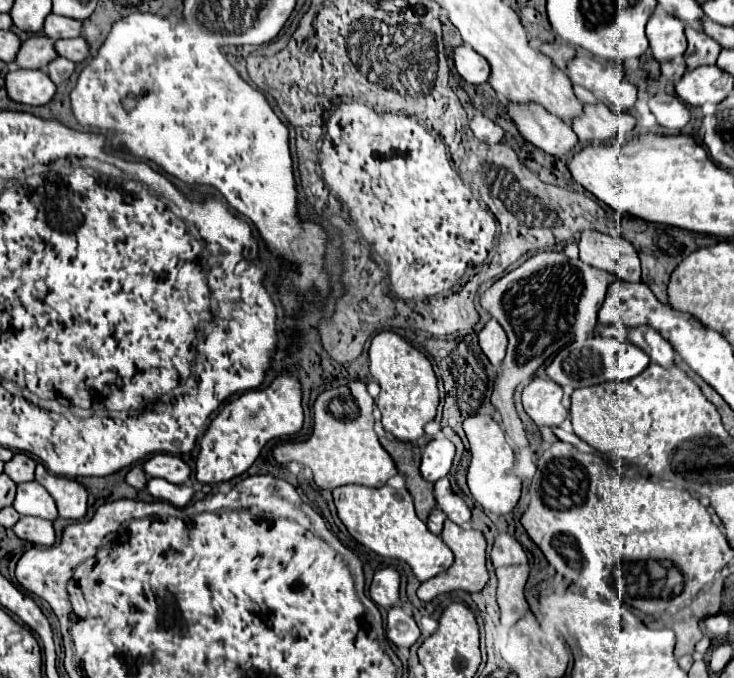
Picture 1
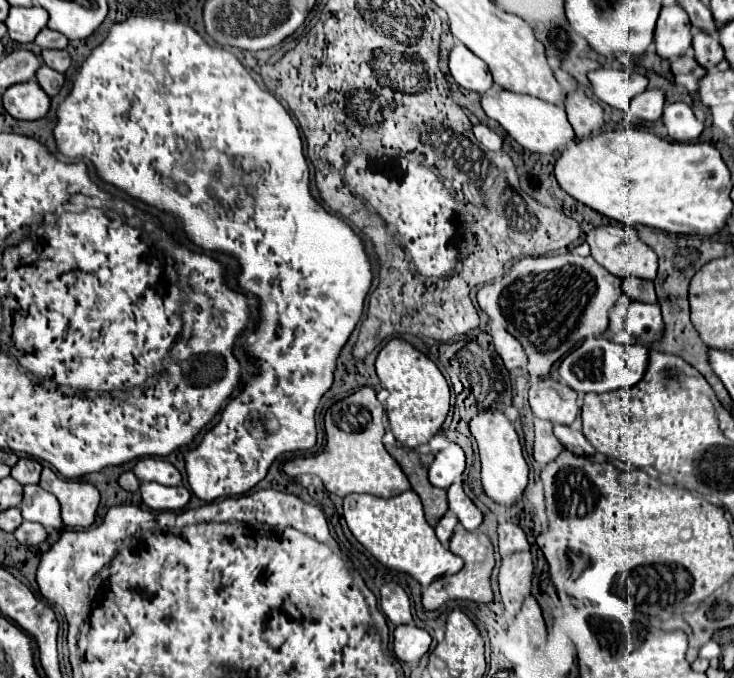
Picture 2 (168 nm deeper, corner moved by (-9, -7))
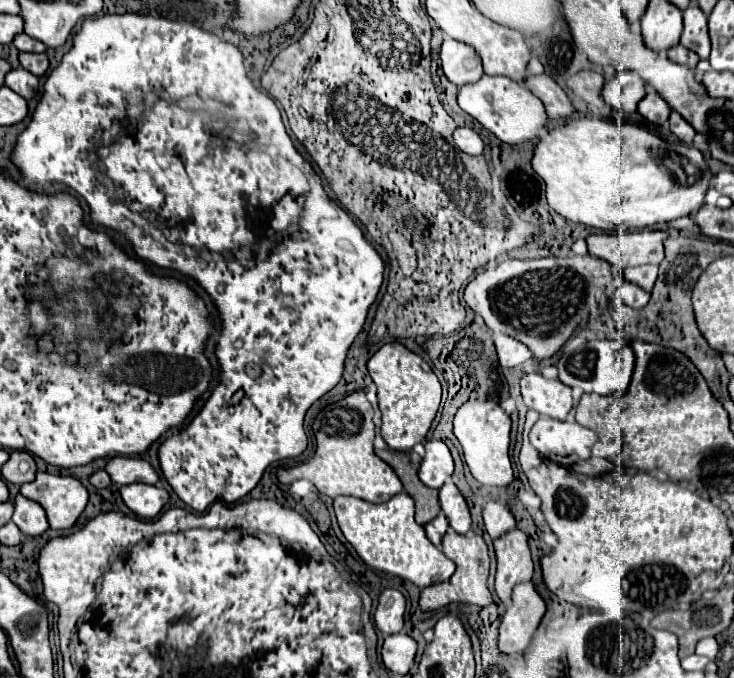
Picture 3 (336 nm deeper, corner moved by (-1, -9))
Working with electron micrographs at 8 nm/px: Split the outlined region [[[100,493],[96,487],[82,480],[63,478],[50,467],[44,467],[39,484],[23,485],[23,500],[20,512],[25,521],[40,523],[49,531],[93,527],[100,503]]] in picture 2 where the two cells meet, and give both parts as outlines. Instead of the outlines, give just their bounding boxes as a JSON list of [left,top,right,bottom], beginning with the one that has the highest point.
[[39,467,101,530],[19,484,64,531]]

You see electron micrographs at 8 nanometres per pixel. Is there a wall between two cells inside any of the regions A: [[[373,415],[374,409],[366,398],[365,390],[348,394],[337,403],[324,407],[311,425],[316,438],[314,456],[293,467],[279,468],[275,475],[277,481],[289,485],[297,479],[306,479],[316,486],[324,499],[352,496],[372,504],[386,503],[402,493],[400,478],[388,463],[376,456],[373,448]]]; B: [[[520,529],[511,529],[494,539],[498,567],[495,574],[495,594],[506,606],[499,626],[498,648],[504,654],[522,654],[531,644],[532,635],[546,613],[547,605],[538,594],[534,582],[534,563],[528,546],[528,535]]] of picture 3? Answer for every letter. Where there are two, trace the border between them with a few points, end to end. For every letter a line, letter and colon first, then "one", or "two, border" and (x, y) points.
A: one
B: two, border (533, 580), (518, 582), (512, 588), (510, 602), (506, 607)

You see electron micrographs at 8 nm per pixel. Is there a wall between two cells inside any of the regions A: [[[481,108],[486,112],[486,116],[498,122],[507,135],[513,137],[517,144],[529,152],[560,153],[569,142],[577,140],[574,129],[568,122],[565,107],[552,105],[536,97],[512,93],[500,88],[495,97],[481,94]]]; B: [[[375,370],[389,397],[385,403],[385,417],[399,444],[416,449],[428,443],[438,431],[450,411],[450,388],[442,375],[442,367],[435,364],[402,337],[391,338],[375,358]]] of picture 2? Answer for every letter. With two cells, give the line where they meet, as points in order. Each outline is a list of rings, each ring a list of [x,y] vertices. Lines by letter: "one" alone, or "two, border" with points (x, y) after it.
A: one
B: one

